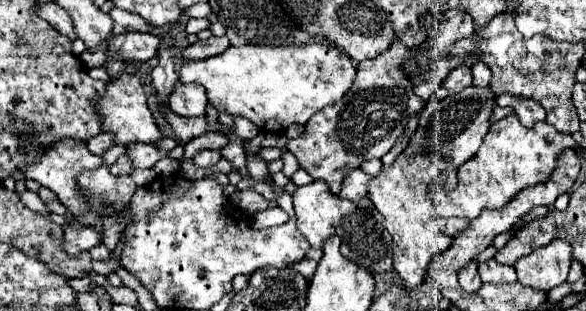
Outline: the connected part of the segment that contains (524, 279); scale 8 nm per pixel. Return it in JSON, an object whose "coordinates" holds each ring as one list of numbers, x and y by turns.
{"coordinates":[[556,239,516,263,518,281,526,287,542,289,548,293,550,289,566,281,570,261,570,245,566,245,566,241]]}

